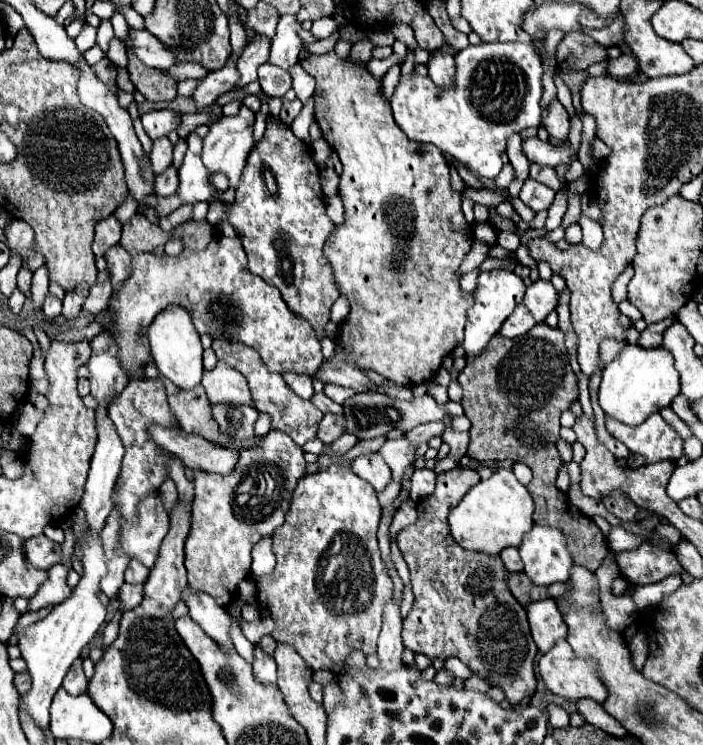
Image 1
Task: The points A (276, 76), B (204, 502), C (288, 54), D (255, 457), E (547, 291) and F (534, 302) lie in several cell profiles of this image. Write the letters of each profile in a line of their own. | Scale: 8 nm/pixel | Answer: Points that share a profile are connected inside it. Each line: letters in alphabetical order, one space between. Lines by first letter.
A
B D
C
E F

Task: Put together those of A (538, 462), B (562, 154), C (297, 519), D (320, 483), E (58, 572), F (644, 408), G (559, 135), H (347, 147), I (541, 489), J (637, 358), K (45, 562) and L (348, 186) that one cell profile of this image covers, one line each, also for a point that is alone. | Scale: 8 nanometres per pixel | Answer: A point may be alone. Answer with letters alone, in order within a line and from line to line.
A I
B
C D
E
F J
G
H L
K

